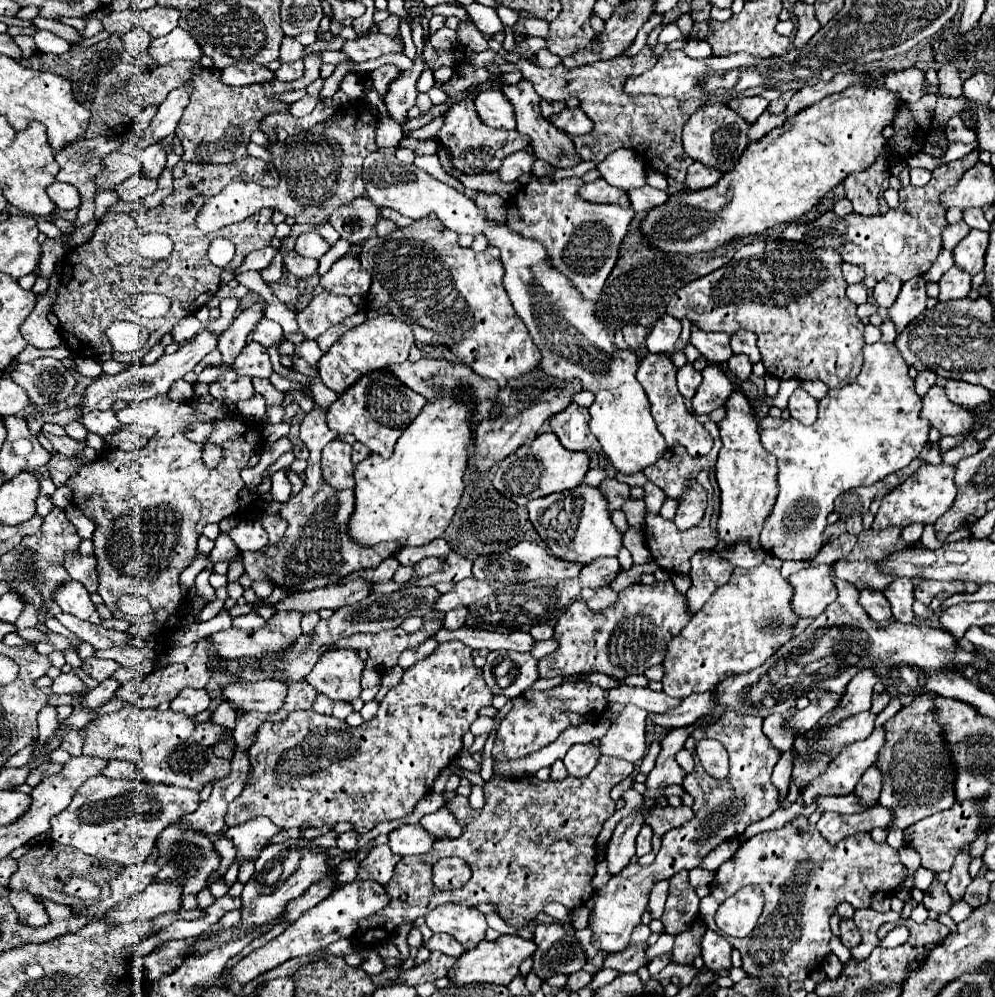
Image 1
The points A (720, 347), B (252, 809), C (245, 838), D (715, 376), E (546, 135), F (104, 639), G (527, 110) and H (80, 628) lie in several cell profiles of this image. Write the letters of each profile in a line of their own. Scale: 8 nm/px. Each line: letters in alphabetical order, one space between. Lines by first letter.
A
B
C
D
E G
F H

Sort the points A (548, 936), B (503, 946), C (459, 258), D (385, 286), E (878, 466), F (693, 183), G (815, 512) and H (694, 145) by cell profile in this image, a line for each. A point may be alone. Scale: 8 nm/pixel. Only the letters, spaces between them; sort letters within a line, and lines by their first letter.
A
B
C D
E G
F
H

